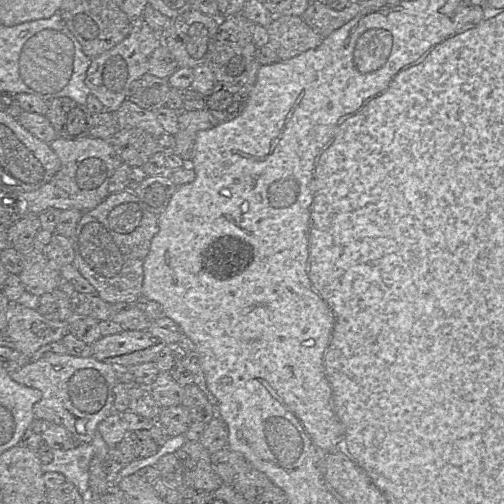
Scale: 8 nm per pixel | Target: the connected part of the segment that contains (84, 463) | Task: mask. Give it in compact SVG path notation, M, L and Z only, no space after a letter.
M92 442L78 444L75 448L70 450L53 450L53 460L48 464L43 465L43 472L44 473L55 472L63 474L66 478L66 481L74 484L75 487L78 489L79 493L86 498L87 503L89 489L89 467L93 457L94 457L94 447Z

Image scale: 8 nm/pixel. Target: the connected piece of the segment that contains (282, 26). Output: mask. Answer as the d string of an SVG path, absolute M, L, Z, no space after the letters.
M284 13L275 16L267 26L269 46L278 60L292 59L317 48L322 37L309 27L301 16Z

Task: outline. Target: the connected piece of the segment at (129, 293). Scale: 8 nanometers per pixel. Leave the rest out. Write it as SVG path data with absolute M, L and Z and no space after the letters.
M130 190L110 193L94 209L83 212L72 234L74 266L95 288L95 295L109 304L135 303L142 296L144 262L154 236L158 232L158 216L149 211Z

